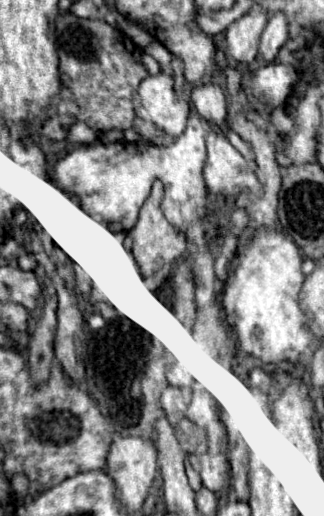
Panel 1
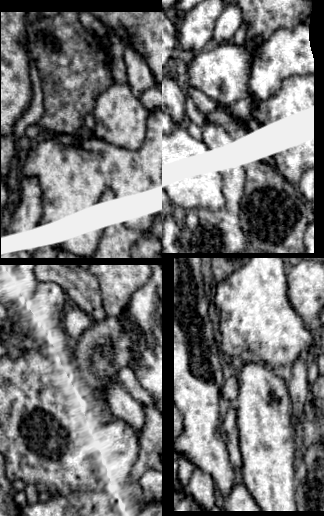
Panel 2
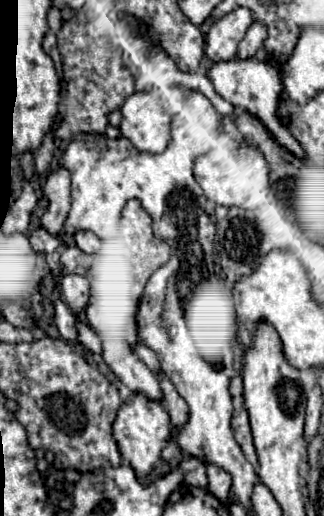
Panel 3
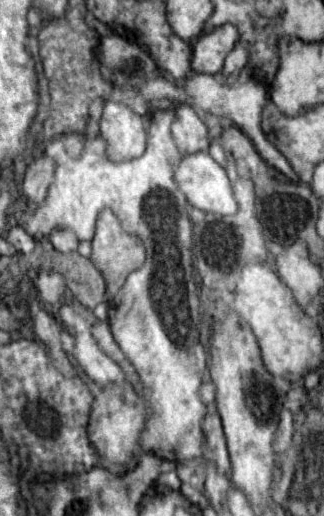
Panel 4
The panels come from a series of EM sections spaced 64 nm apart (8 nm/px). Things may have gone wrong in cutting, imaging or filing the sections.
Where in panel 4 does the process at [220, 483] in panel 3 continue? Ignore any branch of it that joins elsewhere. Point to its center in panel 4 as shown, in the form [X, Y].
[190, 472]

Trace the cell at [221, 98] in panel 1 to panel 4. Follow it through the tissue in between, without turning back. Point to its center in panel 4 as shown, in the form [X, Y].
[190, 132]

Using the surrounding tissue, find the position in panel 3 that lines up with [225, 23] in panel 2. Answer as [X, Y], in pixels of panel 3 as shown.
[254, 32]

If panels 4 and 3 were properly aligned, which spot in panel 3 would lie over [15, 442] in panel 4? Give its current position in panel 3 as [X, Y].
[42, 441]

